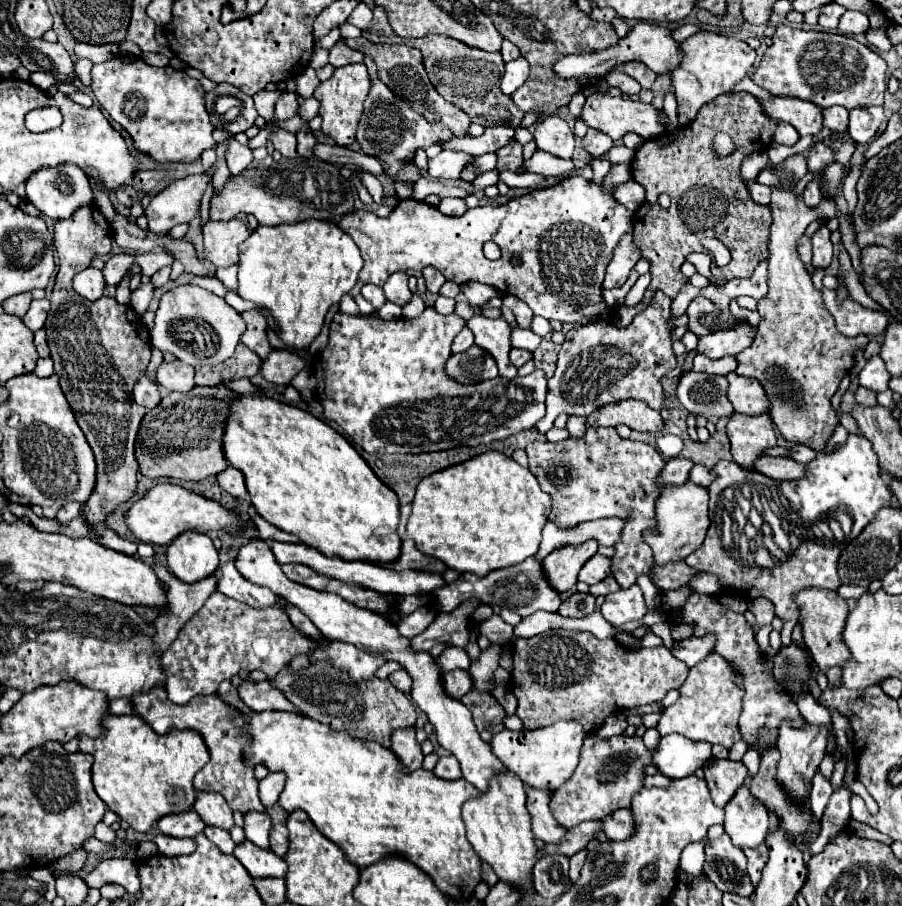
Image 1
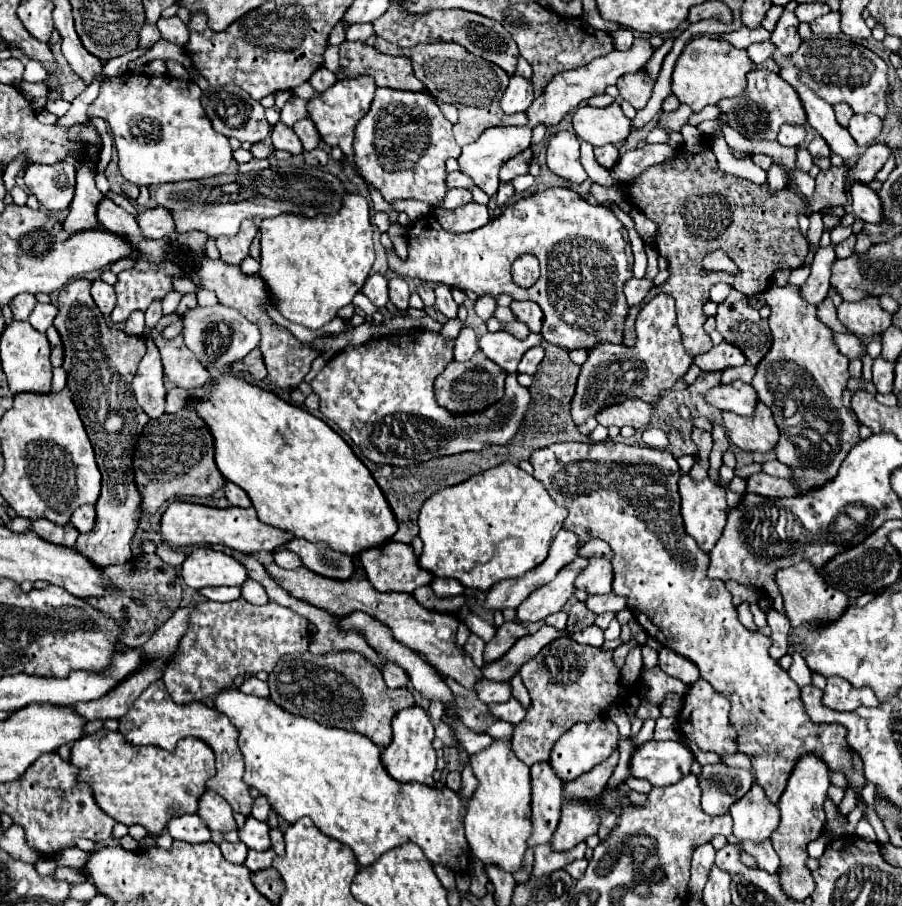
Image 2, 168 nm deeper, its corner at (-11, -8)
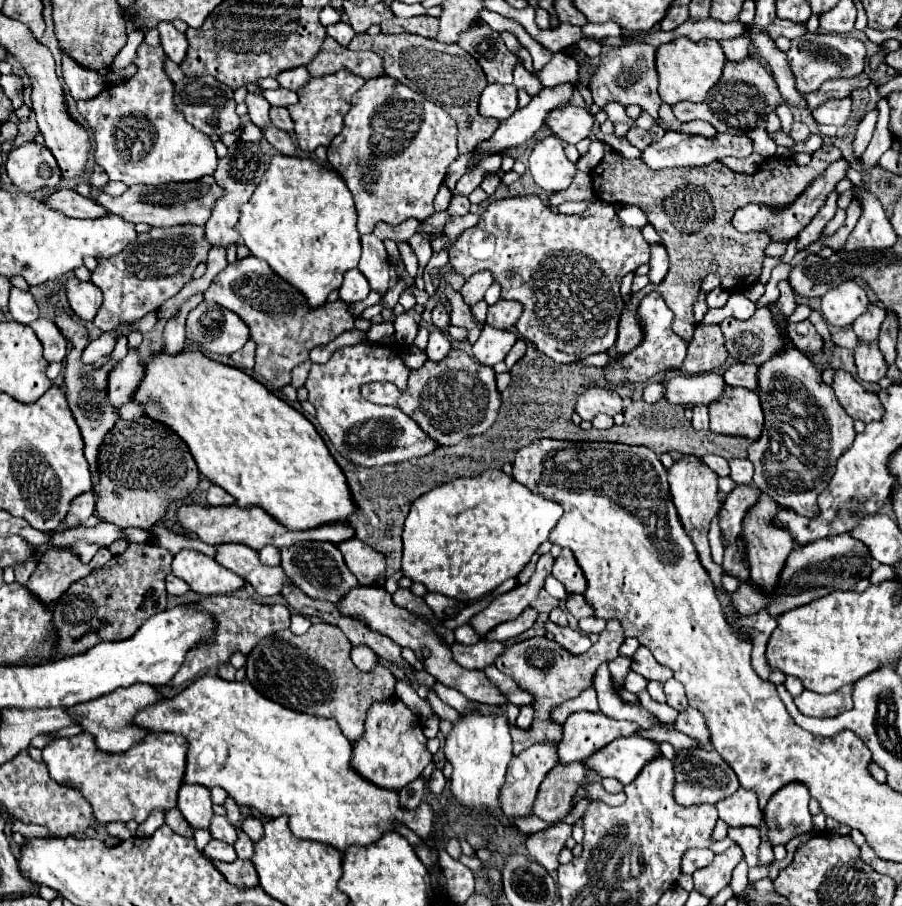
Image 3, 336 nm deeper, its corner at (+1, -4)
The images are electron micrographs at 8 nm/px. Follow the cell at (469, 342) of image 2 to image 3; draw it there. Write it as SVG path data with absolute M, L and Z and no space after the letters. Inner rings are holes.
M429 327L429 345L427 345L427 357L431 361L439 361L443 357L447 357L447 353L451 351L451 339L435 329L435 327Z

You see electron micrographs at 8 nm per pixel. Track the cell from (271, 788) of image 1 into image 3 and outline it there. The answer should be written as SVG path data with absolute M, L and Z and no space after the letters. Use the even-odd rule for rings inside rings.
M229 799L223 803L223 807L225 807L225 815L227 815L227 819L229 819L229 823L233 823L233 825L241 825L241 809L239 809L239 805L237 803L231 803Z

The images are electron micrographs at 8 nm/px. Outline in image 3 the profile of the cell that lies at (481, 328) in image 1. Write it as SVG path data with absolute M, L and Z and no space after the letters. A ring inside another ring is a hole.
M485 325L477 343L473 345L473 355L481 365L493 367L495 363L505 359L505 355L515 345L515 341L517 341L517 335L513 331L501 331Z

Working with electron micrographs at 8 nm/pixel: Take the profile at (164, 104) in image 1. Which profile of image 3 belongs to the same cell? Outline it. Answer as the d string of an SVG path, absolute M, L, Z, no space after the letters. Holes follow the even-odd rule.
M141 43L137 47L135 55L135 67L137 73L121 83L111 85L99 95L99 99L89 99L87 103L77 103L79 113L85 119L85 125L93 139L93 155L95 161L105 169L107 177L111 181L121 181L127 187L131 185L163 185L163 183L185 183L185 181L197 181L205 175L211 175L217 167L217 155L213 149L213 143L207 135L201 131L195 131L183 115L175 111L175 103L171 99L173 83L165 73L165 51L161 45L151 47L147 43Z

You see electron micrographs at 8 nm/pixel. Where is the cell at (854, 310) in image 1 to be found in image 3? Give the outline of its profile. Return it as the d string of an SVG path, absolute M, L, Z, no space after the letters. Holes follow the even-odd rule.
M849 279L821 297L821 311L829 325L849 327L867 309L867 303L867 293Z

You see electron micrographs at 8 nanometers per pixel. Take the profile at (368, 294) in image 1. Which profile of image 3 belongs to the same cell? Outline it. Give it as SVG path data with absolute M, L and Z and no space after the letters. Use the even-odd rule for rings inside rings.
M351 269L345 273L345 281L339 287L339 299L351 305L351 303L363 301L369 295L369 291L371 291L371 287L369 287L365 275L359 269Z

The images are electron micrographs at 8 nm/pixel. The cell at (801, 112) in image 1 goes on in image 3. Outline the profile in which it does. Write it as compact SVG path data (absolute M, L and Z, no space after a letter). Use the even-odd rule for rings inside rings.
M749 55L741 61L727 61L725 63L723 75L715 83L715 87L711 87L711 91L707 93L707 99L703 103L683 101L683 103L673 105L671 109L673 109L673 115L683 123L693 121L693 119L701 119L701 121L711 123L717 131L727 131L733 135L743 133L753 139L755 153L759 153L761 157L771 157L771 155L767 155L765 121L767 121L767 115L771 111L775 111L781 103L783 103L783 97L777 89L777 83L775 83L771 71L757 57Z

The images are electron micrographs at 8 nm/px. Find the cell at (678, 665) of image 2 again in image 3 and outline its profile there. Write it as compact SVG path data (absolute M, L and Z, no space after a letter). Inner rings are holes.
M639 647L633 657L631 657L631 671L639 673L641 677L645 677L647 681L661 681L665 683L667 679L671 679L671 671L667 671L667 667L659 665L655 661L655 657L651 655L651 651L647 647Z

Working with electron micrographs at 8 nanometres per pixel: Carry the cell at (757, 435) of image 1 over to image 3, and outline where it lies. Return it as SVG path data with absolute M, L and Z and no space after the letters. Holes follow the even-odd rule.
M725 387L723 395L709 405L709 429L723 435L739 435L751 441L759 439L763 429L763 411L759 395L743 387Z

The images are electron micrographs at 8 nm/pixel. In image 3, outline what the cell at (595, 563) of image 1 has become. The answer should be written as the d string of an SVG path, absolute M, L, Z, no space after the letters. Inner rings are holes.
M561 549L561 555L553 563L553 577L559 579L567 593L583 593L587 587L587 581L583 579L583 571L579 571L579 565L575 563L575 557L569 549Z

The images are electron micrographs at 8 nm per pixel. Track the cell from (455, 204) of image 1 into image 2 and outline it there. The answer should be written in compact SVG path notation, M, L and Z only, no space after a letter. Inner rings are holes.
M471 201L467 205L453 209L453 211L437 209L435 217L439 219L439 223L443 227L447 227L447 231L465 233L465 231L475 231L475 229L487 225L489 223L489 209L487 209L487 205L479 205L479 203Z

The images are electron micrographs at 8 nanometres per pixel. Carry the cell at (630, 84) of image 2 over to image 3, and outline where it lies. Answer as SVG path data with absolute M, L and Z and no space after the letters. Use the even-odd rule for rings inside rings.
M631 43L617 49L609 49L599 65L595 67L591 81L587 85L593 95L593 103L603 107L609 101L617 101L621 105L639 105L659 123L659 109L662 104L657 95L657 71L655 71L655 47L645 43Z

